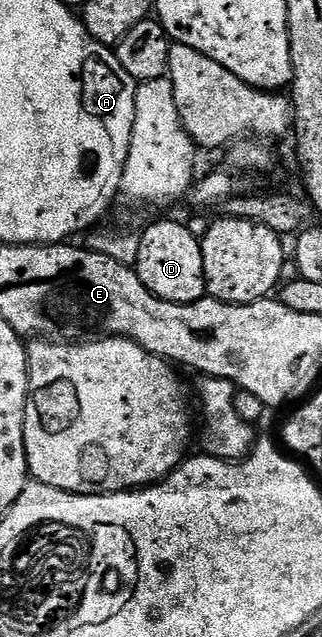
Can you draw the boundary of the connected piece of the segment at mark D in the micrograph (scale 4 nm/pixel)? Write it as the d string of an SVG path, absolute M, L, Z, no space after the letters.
M156 222L140 234L141 247L134 269L142 284L156 298L185 306L205 297L204 265L200 239L190 236L187 225L181 222Z

